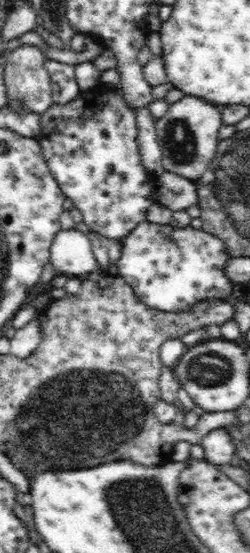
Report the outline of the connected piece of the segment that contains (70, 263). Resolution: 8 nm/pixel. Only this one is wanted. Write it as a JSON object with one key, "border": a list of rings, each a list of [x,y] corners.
{"border":[[[59,229],[50,246],[50,263],[59,274],[70,278],[84,278],[91,271],[100,270],[91,251],[91,241],[78,229]]]}

